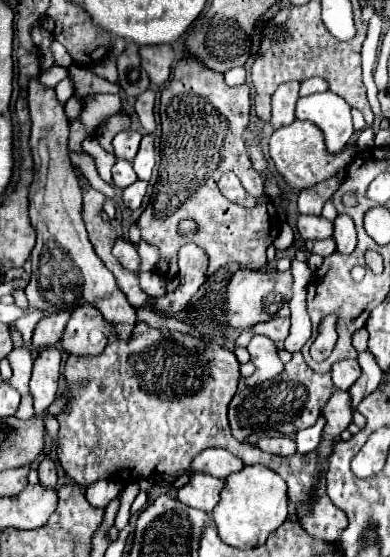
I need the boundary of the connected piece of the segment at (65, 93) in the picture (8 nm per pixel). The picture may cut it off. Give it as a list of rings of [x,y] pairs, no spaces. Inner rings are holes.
[[[68,76],[55,87],[56,96],[62,105],[65,105],[66,101],[73,95],[74,88],[72,84],[72,79]]]

